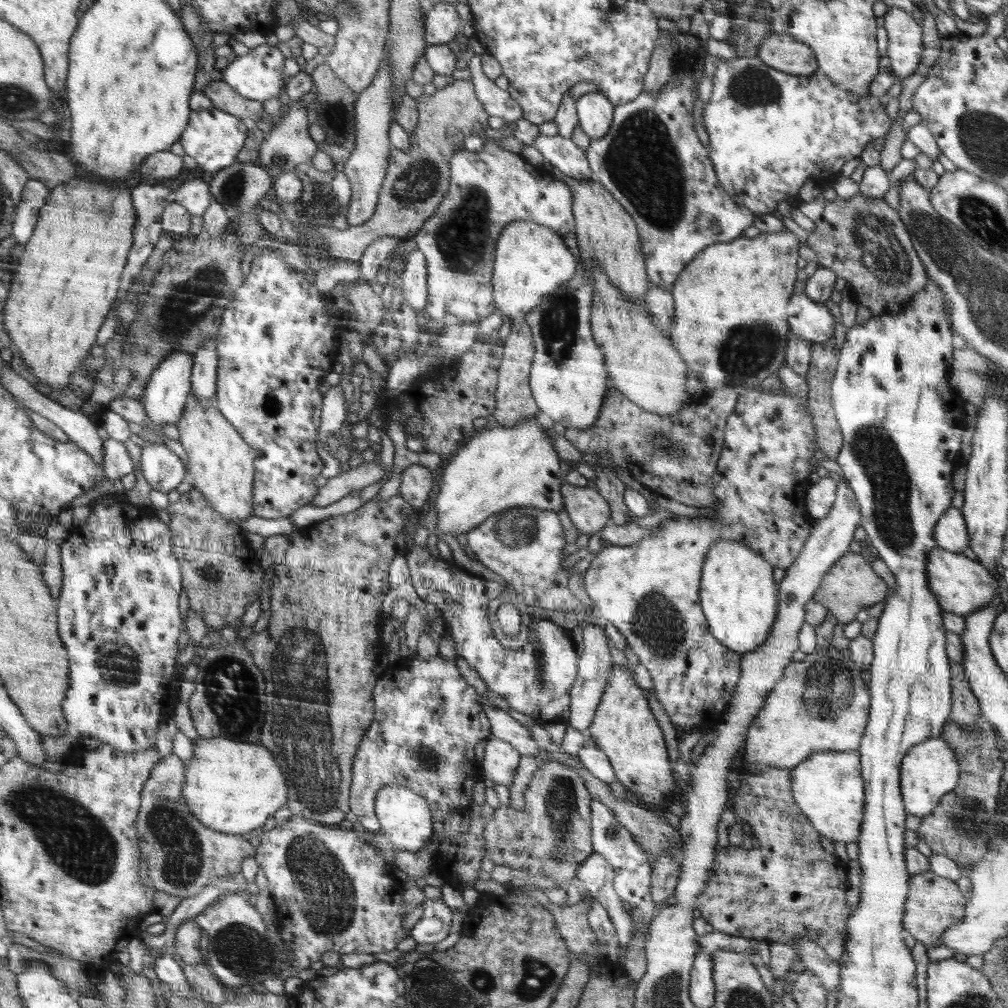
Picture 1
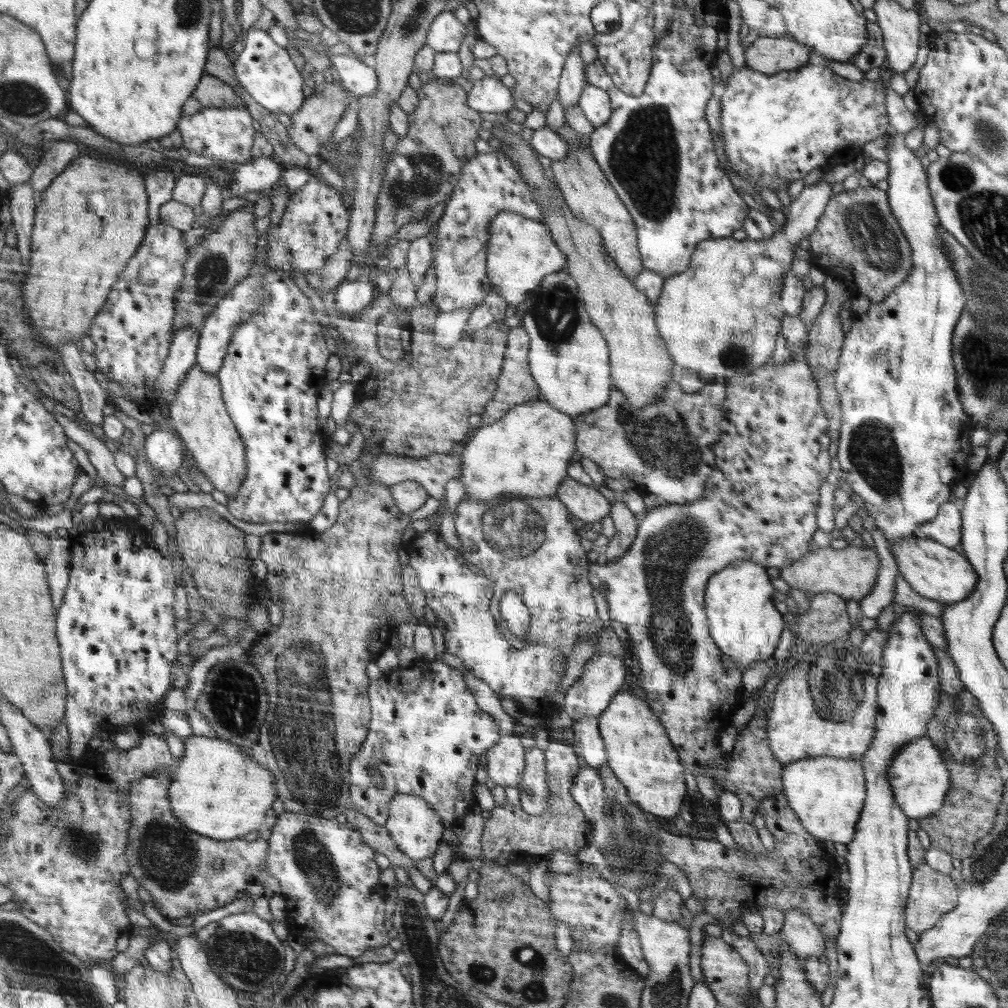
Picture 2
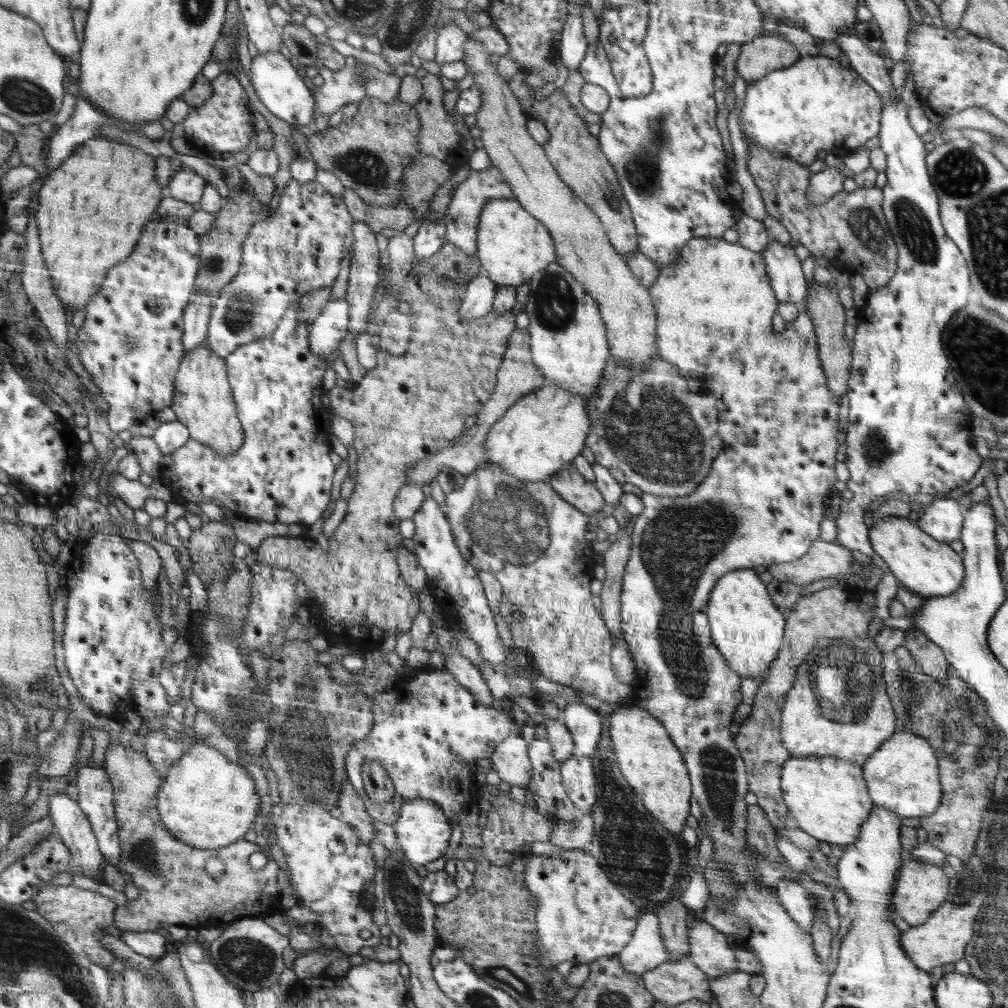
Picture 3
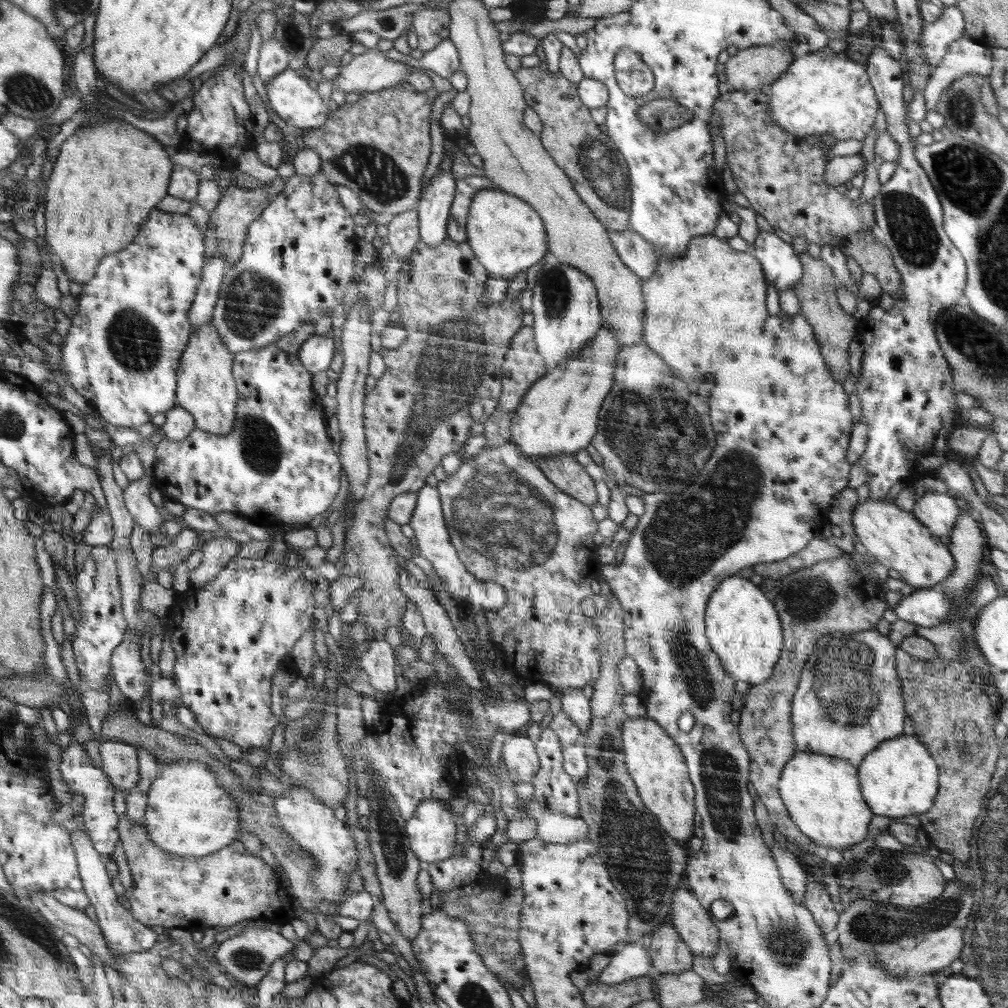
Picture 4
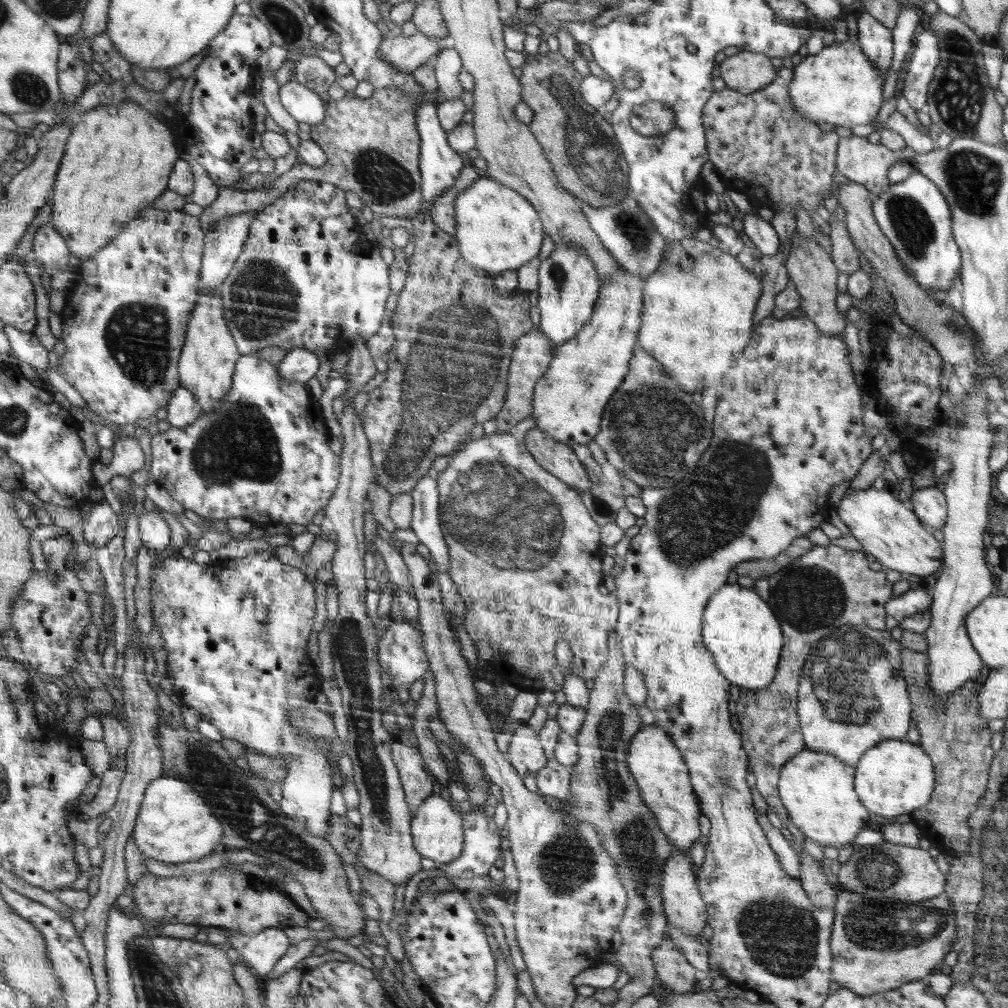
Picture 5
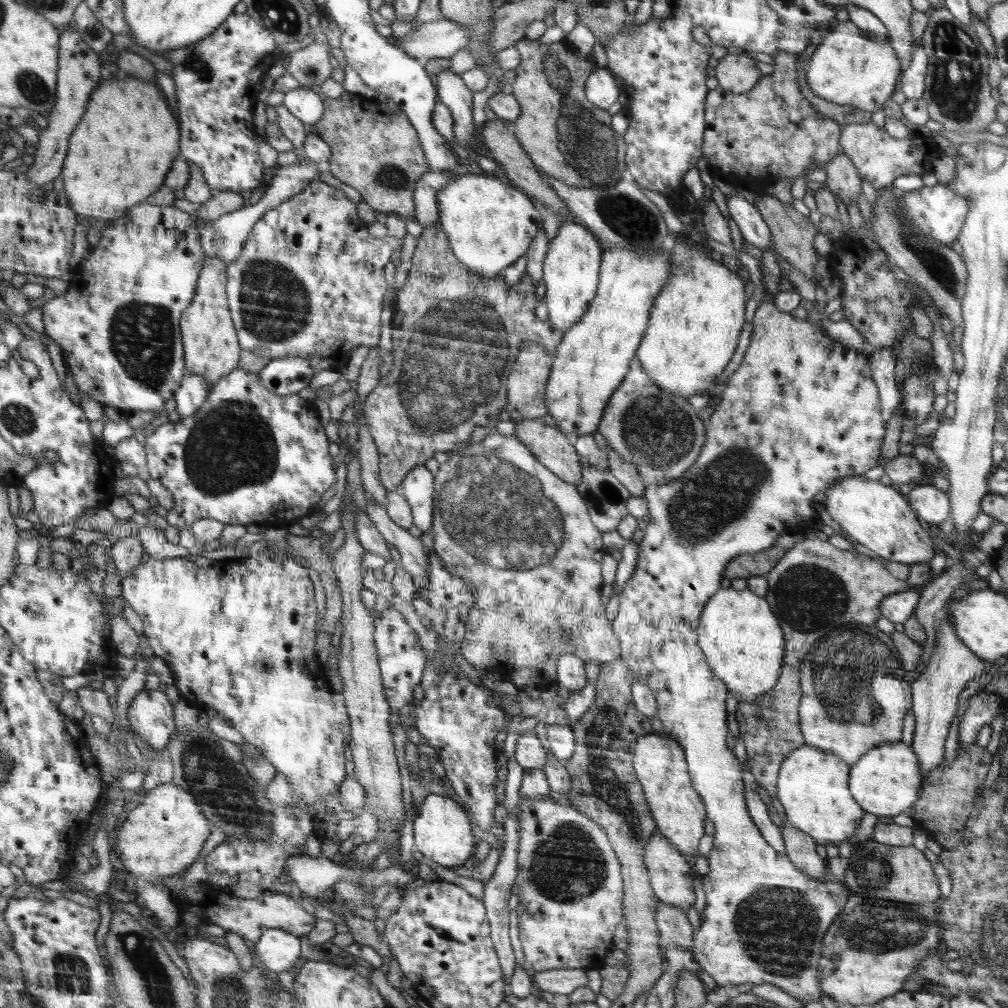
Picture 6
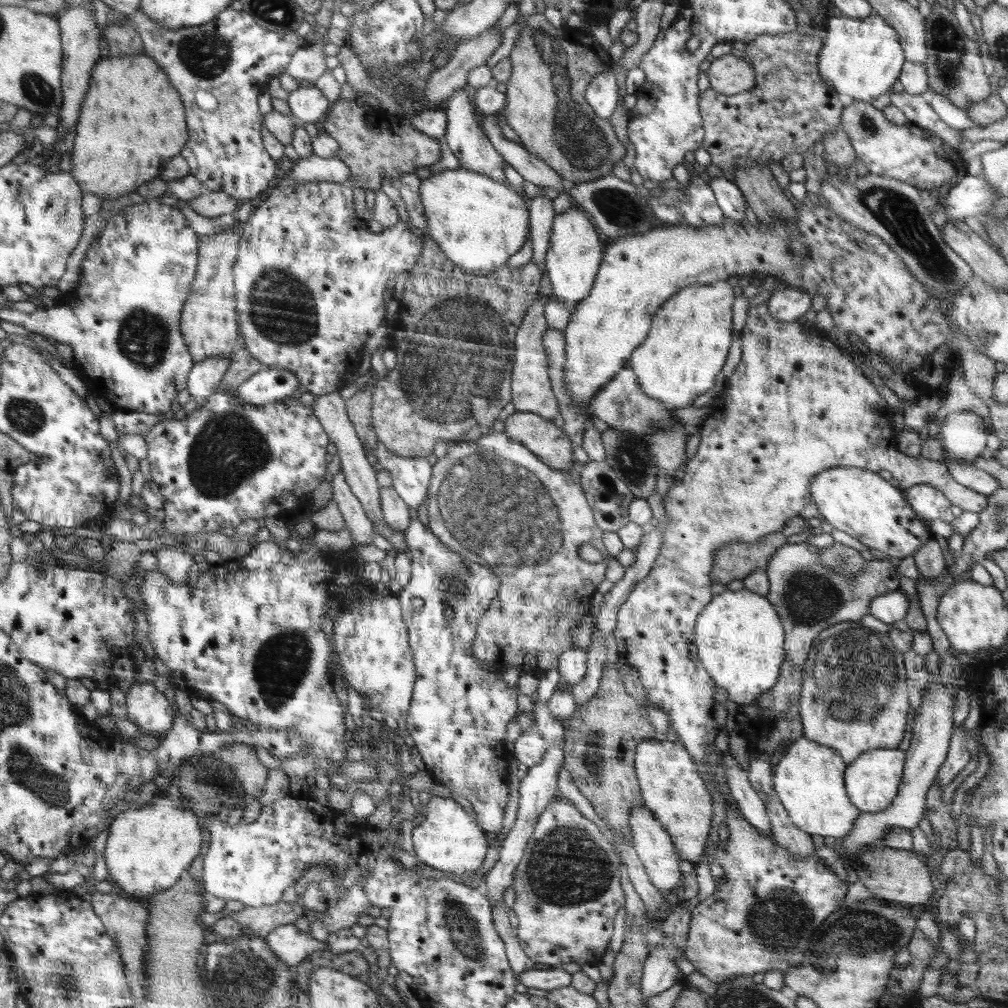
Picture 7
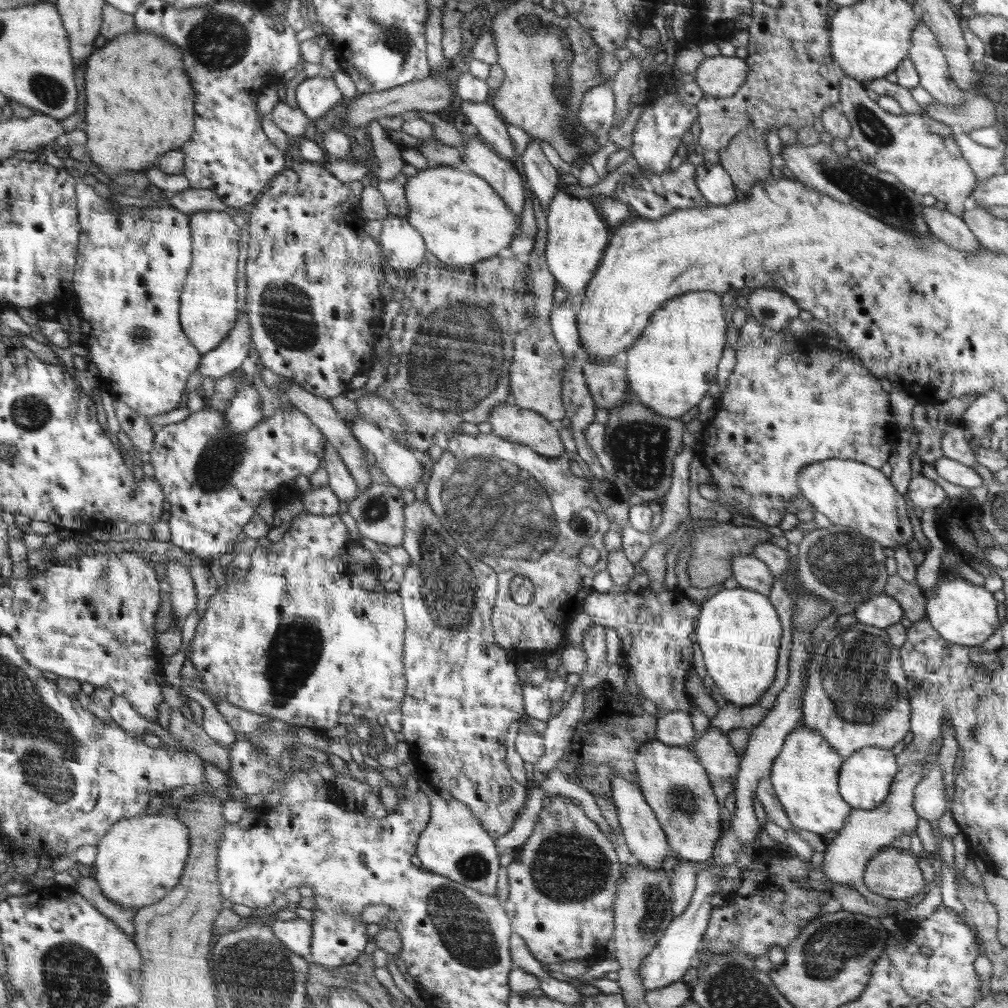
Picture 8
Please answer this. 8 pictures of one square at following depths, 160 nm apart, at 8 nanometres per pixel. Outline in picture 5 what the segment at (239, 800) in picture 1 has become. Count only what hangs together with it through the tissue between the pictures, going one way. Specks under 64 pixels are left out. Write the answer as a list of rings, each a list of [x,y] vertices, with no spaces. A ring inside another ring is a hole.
[[[164,774],[149,783],[135,820],[132,837],[145,858],[174,864],[202,859],[218,844],[222,825],[206,801],[177,774]]]

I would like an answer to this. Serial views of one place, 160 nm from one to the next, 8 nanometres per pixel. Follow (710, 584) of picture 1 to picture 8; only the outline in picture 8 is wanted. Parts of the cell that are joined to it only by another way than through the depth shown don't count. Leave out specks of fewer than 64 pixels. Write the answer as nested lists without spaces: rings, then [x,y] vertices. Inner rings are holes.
[[[741,587],[732,590],[720,590],[711,598],[706,598],[706,606],[702,606],[702,622],[697,622],[695,641],[698,642],[701,664],[704,675],[711,677],[713,684],[721,691],[722,696],[735,705],[755,704],[774,682],[778,646],[780,646],[780,620],[770,604],[770,600],[757,591]]]

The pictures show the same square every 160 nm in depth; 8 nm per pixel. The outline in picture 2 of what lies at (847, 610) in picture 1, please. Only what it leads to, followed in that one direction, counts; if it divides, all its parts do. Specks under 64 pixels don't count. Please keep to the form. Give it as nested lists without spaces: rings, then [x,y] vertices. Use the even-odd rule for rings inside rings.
[[[846,546],[842,550],[832,550],[832,547],[819,547],[806,554],[806,558],[800,558],[798,562],[788,565],[788,568],[780,571],[782,580],[794,589],[803,591],[810,596],[832,593],[840,595],[845,601],[861,601],[874,584],[878,582],[879,558],[877,552],[861,547]]]

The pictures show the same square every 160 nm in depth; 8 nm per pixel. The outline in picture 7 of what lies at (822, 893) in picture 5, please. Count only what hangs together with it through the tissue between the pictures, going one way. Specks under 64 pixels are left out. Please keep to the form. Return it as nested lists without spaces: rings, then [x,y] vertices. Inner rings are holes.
[[[774,793],[769,794],[765,805],[771,823],[771,839],[778,846],[789,851],[795,857],[816,854],[811,835],[803,832],[792,823],[787,810]]]

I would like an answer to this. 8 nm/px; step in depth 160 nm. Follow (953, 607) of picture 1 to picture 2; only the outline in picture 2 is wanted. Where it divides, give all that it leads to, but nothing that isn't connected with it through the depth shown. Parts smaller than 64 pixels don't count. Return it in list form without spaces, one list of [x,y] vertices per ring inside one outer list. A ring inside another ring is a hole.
[[[917,536],[898,539],[898,542],[894,542],[889,548],[901,578],[920,596],[941,602],[943,605],[953,605],[974,592],[978,575],[970,562],[953,548]]]

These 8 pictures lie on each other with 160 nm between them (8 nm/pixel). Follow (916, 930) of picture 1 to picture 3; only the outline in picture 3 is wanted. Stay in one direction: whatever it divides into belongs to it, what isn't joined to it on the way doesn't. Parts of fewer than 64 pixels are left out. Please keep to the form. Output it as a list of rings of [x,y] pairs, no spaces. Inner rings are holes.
[[[906,857],[904,864],[898,871],[894,890],[891,896],[896,914],[903,918],[909,925],[916,926],[926,922],[948,896],[949,878],[941,867],[929,865],[924,861]]]

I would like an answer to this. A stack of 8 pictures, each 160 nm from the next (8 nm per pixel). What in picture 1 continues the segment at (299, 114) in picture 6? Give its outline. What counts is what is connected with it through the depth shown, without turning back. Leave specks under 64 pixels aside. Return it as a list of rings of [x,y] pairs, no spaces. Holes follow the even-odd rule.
[[[260,44],[256,48],[251,48],[247,54],[236,56],[234,62],[222,70],[222,80],[228,83],[238,94],[248,98],[264,102],[271,98],[279,98],[280,90],[284,90],[284,80],[282,80],[282,68],[284,68],[284,56],[278,48],[268,44]]]

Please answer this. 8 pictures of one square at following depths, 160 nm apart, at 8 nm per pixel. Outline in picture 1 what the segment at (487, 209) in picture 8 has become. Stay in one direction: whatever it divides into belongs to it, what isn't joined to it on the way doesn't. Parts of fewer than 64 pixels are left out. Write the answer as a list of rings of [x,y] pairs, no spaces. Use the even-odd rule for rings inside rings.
[[[530,221],[509,222],[495,246],[492,277],[495,308],[506,317],[524,320],[546,296],[573,278],[576,266],[574,256],[557,231]]]

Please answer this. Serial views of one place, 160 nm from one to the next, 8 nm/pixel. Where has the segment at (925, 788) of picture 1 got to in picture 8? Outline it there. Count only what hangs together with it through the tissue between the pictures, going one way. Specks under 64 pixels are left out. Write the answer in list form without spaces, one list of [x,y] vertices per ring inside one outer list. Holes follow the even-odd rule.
[[[866,747],[858,750],[843,759],[842,763],[842,800],[847,802],[853,809],[872,810],[879,807],[892,786],[894,777],[899,768],[896,755],[891,749],[880,747]]]

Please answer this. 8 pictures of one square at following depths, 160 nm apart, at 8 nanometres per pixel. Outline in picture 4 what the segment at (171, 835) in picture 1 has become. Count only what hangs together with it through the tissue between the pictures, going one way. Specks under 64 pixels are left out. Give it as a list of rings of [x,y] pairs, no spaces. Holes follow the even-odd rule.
[[[102,741],[99,745],[103,771],[124,796],[140,780],[137,750],[124,741]],[[120,815],[118,822],[119,838],[123,842],[128,866],[133,878],[132,889],[126,890],[125,896],[130,901],[130,912],[136,920],[146,926],[162,926],[164,928],[186,928],[195,931],[211,928],[229,928],[232,925],[250,920],[266,920],[284,925],[294,920],[292,904],[282,900],[284,890],[274,876],[274,867],[264,864],[260,858],[246,852],[242,841],[233,842],[216,853],[202,858],[180,857],[162,850],[150,839],[149,828],[144,822],[133,822],[125,815]]]

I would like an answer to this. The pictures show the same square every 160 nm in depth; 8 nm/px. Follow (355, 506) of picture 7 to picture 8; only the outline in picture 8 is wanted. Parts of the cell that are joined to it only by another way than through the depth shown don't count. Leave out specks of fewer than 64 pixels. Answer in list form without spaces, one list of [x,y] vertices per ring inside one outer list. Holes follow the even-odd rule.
[[[332,446],[325,450],[325,462],[323,465],[328,472],[329,488],[344,502],[350,502],[359,491],[355,478],[350,474],[348,467],[340,458],[339,452]]]

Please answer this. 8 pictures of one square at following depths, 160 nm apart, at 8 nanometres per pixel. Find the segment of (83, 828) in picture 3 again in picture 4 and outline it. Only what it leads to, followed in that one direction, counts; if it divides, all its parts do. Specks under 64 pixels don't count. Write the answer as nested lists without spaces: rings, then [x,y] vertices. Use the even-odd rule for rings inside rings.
[[[78,828],[70,830],[70,839],[73,840],[74,850],[77,850],[78,866],[81,869],[82,882],[84,883],[84,893],[94,905],[99,927],[110,952],[113,952],[113,954],[129,954],[130,952],[148,950],[153,944],[156,944],[156,932],[152,931],[151,927],[136,920],[133,914],[118,902],[117,895],[112,889],[111,878],[106,871],[106,858],[93,847],[88,832]]]

